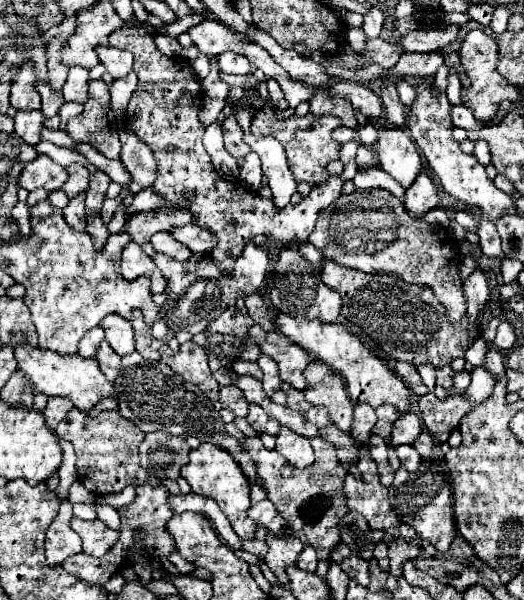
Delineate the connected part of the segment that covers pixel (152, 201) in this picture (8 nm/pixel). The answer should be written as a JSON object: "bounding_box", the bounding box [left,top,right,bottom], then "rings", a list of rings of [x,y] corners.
{"bounding_box":[131,188,163,210],"rings":[[[145,188],[143,192],[135,194],[131,206],[133,206],[135,210],[153,210],[153,208],[163,206],[163,202],[161,202],[161,198],[157,198],[157,196],[153,194],[153,188]]]}

